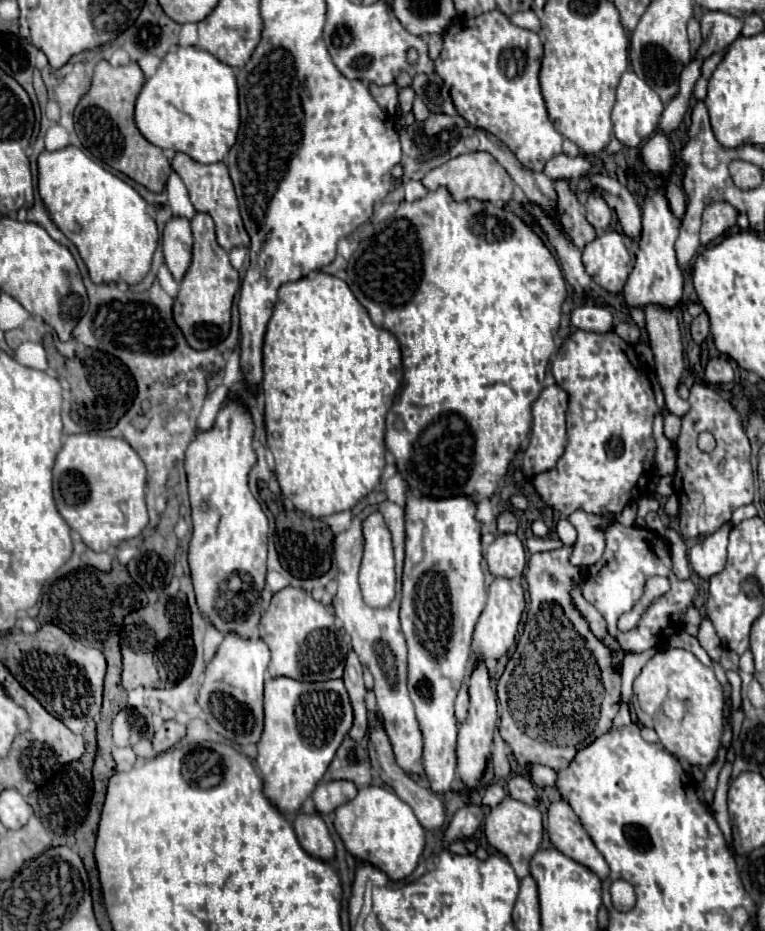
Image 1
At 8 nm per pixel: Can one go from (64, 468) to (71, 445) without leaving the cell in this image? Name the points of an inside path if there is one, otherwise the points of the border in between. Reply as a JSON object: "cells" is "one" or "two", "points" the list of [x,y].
{"cells":"one","points":[[66,457]]}

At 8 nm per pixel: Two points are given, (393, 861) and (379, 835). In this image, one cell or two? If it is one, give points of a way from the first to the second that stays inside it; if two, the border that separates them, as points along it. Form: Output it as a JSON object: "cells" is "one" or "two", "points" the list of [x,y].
{"cells":"one","points":[[397,852]]}

